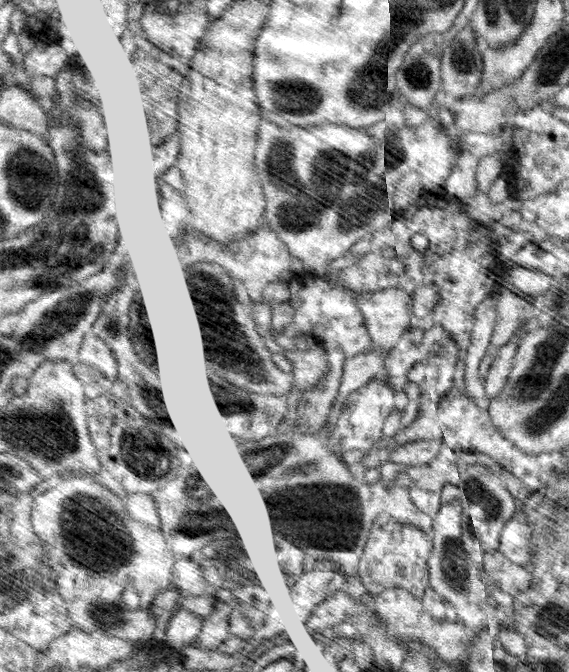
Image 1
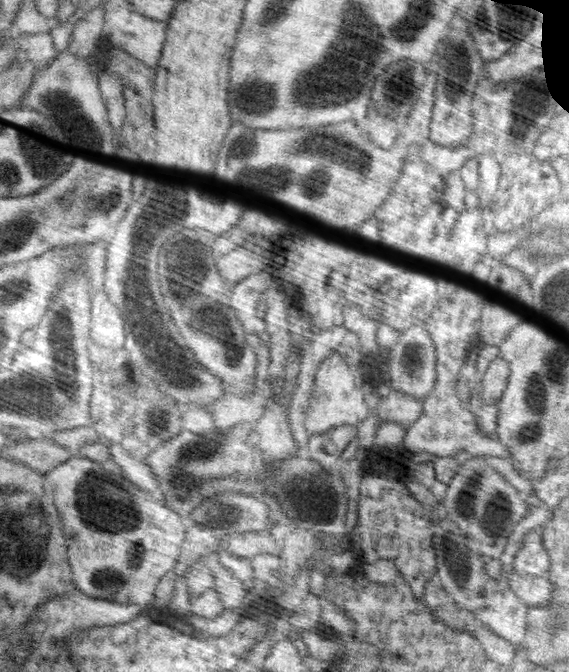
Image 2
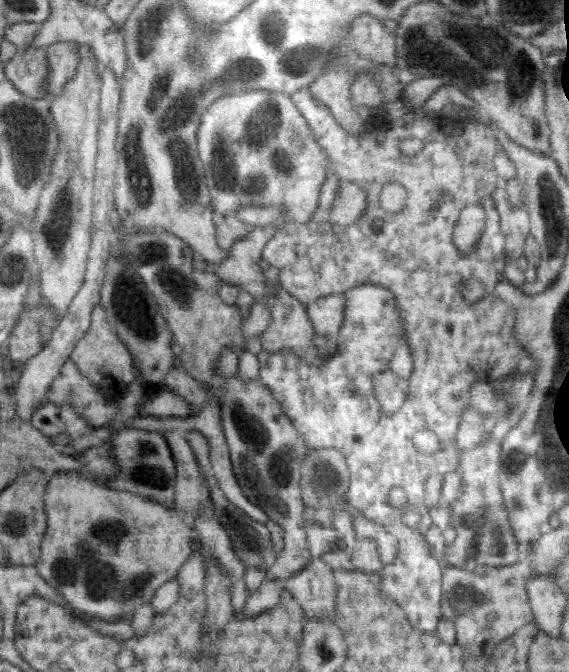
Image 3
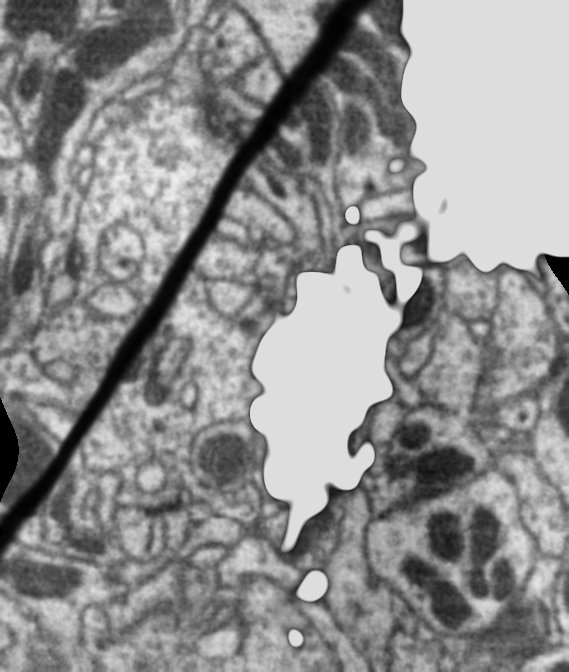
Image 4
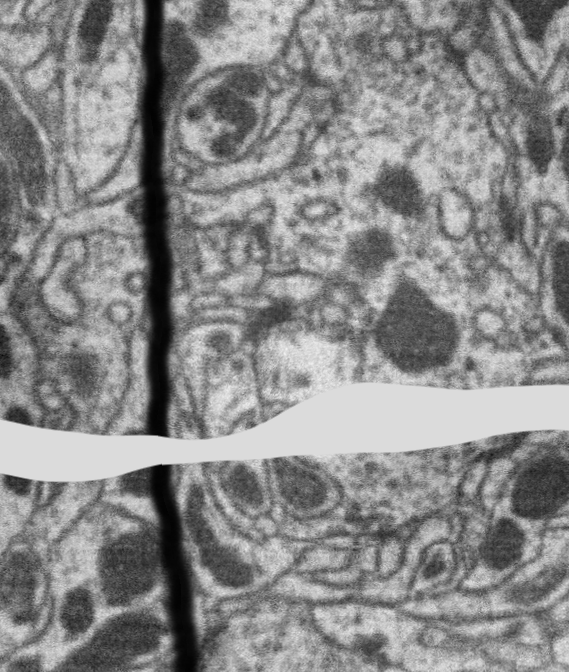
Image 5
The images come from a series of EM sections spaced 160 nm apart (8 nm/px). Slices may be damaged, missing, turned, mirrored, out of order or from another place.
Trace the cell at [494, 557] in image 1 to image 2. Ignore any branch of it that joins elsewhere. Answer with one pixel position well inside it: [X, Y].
[535, 591]

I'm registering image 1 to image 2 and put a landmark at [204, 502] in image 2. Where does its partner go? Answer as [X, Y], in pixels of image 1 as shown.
[192, 530]

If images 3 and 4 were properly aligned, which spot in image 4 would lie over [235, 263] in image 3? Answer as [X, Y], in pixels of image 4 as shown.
[308, 246]

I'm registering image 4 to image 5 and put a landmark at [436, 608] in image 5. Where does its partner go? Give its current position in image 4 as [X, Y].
[96, 586]

